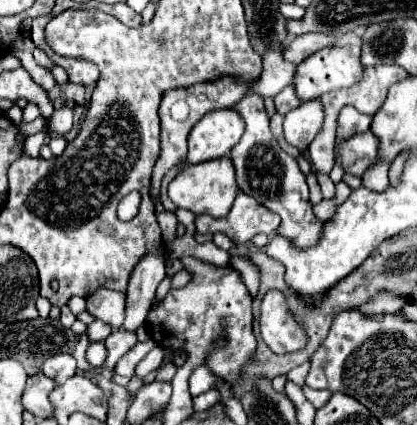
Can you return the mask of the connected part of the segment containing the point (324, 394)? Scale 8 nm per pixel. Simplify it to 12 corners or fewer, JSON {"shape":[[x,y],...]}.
{"shape":[[302,387],[304,397],[318,409],[330,399],[330,391]]}

